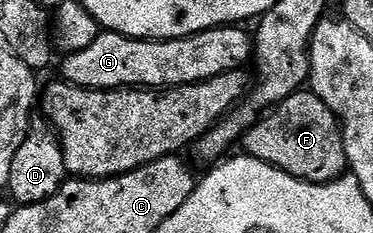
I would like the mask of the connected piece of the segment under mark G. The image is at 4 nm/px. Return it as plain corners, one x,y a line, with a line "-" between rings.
222,25
192,37
175,37
172,41
139,41
121,33
101,32
85,50
67,54
63,59
63,80
83,89
126,89
143,87
159,91
165,87
193,85
214,79
235,69
244,69
254,57
254,37
244,27

